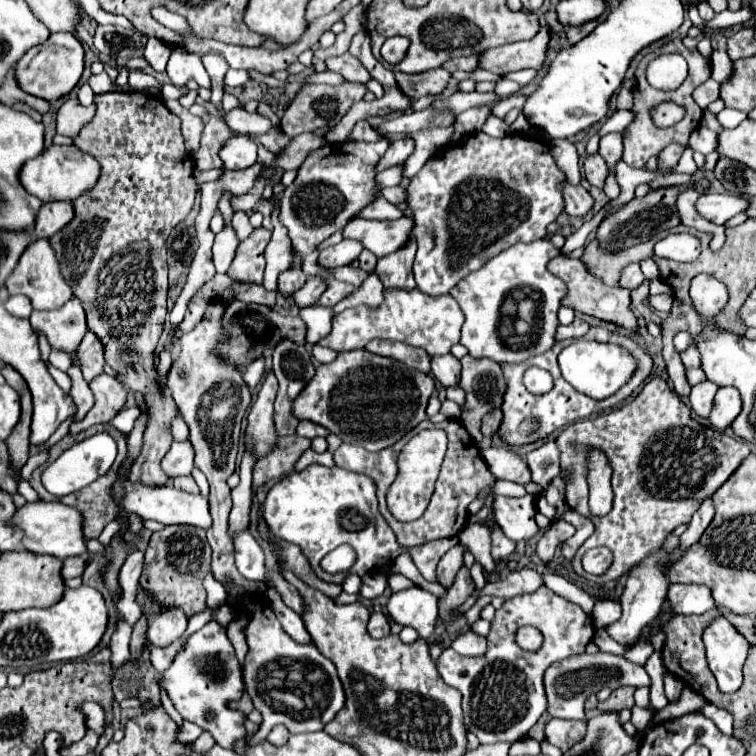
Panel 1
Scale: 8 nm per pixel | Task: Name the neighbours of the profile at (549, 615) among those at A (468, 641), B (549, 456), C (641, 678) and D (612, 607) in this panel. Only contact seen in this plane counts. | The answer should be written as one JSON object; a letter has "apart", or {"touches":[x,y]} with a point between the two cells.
{"A":{"touches":[486,645]},"B":"apart","C":{"touches":[545,671]},"D":{"touches":[592,621]}}

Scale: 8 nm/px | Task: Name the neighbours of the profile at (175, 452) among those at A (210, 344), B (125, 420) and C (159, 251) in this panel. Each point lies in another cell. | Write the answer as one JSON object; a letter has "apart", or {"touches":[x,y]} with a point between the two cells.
{"A":{"touches":[194,452]},"B":"apart","C":{"touches":[161,461]}}

